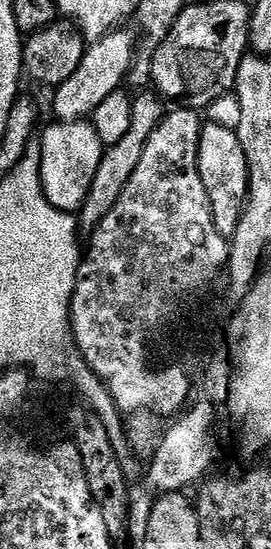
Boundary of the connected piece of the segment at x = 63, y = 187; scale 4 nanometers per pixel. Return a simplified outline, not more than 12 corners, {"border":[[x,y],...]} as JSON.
{"border":[[87,120],[38,138],[46,199],[75,214],[105,145]]}

